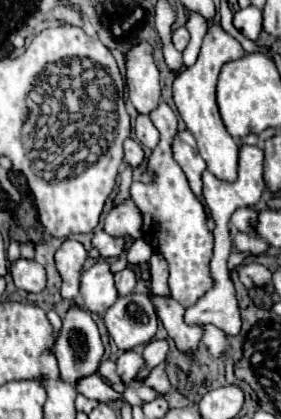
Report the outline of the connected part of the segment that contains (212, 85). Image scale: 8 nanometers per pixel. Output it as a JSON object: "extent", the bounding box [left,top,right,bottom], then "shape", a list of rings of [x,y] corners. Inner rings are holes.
{"extent":[172,22,246,180],"shape":[[[212,22],[208,26],[206,36],[204,36],[196,64],[180,70],[176,74],[174,84],[172,84],[172,96],[174,96],[176,108],[182,116],[182,120],[186,122],[186,128],[190,128],[192,136],[196,138],[198,152],[206,160],[208,170],[220,180],[236,180],[236,176],[238,176],[238,172],[236,172],[236,168],[238,168],[238,144],[230,136],[230,132],[226,130],[226,126],[220,118],[218,104],[216,104],[216,82],[218,82],[218,74],[220,74],[220,68],[224,66],[224,62],[242,58],[244,54],[246,52],[240,46],[240,42],[234,36],[230,36],[228,32],[224,32],[220,24]]]}

